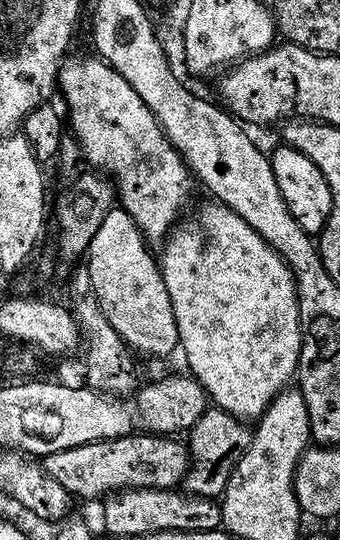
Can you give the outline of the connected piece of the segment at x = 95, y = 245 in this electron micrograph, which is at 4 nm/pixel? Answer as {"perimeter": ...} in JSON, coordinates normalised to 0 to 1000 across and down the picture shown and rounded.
{"perimeter":[[[326,391],[303,402],[297,422],[265,444],[253,483],[259,481],[256,517],[265,520],[265,541],[282,546],[294,561],[291,583],[306,593],[329,585],[324,607],[353,607],[365,620],[353,630],[376,622],[365,637],[388,630],[374,641],[388,646],[400,637],[424,637],[424,600],[447,607],[447,593],[494,570],[494,557],[506,554],[500,544],[482,548],[488,522],[479,520],[474,491],[447,476],[441,446],[400,415],[397,404],[376,393]]]}

